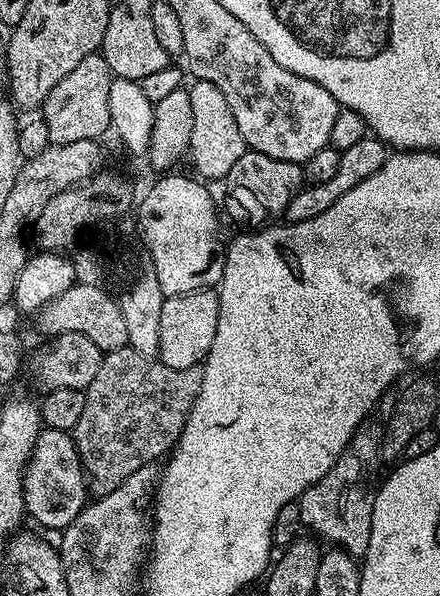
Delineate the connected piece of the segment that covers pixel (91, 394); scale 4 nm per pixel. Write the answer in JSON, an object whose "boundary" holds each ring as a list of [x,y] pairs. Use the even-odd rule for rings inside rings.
{"boundary":[[[129,345],[105,352],[96,378],[92,380],[92,385],[88,385],[85,389],[84,409],[80,412],[80,421],[76,421],[72,432],[78,455],[82,458],[82,470],[88,476],[89,490],[95,496],[112,493],[112,489],[116,489],[120,481],[132,477],[136,469],[149,467],[158,461],[154,459],[161,460],[169,456],[175,443],[178,442],[192,405],[200,392],[202,392],[201,366],[172,369],[157,358],[138,353]]]}

